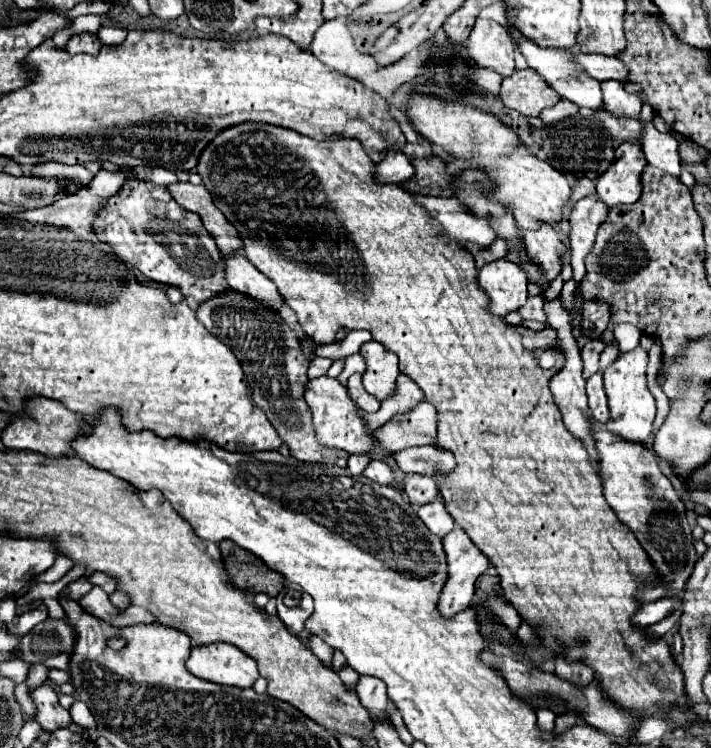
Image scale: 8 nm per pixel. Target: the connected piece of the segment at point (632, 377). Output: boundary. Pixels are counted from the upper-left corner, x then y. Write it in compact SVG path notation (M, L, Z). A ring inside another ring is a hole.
M636 347L634 351L622 353L608 369L604 369L604 387L610 407L610 423L606 423L606 429L624 441L642 445L650 437L652 423L656 417L656 401L646 387L646 365L648 365L648 353Z

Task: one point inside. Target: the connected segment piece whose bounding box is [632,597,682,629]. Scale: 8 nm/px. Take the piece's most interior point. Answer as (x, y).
(651, 613)

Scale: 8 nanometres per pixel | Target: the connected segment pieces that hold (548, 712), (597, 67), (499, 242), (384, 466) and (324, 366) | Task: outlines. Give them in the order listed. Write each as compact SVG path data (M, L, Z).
M536 709L536 715L538 715L538 725L540 725L540 729L552 731L554 719L556 719L554 711L552 711L552 709Z
M574 53L574 59L584 67L584 71L598 79L598 81L620 81L626 83L628 81L628 69L614 57L598 57L598 55L584 55L584 53Z
M496 239L492 243L490 251L492 251L492 261L498 261L498 259L504 259L510 253L510 247L508 247L508 243L504 239Z
M372 459L370 465L364 469L364 475L380 485L390 485L390 487L398 487L396 479L394 479L394 473L390 469L388 463L384 461L378 461L378 459Z
M314 357L314 359L310 361L308 377L312 379L312 377L322 377L322 375L326 375L328 367L332 365L332 361L334 361L334 359L328 359L328 357Z

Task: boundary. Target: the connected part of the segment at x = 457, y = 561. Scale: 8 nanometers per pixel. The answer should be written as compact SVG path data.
M454 527L442 539L442 543L444 543L444 551L446 551L446 557L448 557L448 581L446 581L446 587L442 589L438 611L444 617L452 617L454 613L458 613L458 611L466 609L468 605L472 605L476 579L490 567L490 561L486 559L486 555L472 543L472 539L460 527Z

